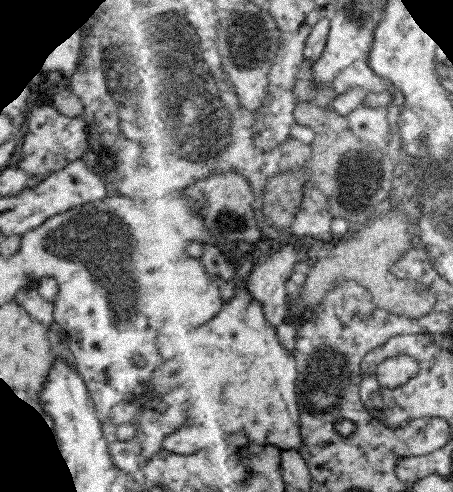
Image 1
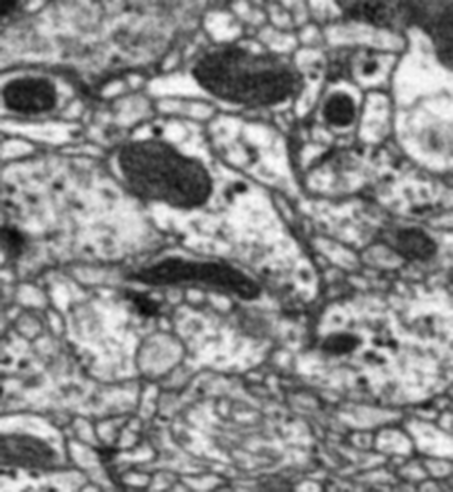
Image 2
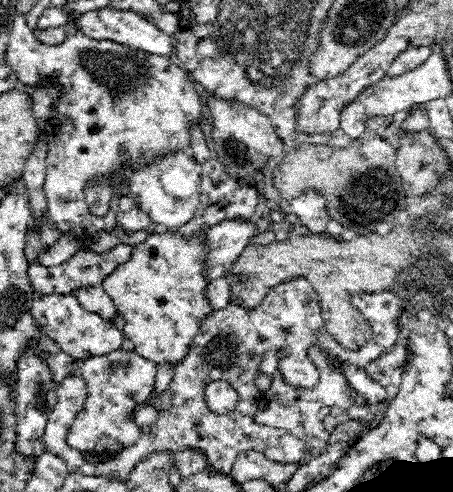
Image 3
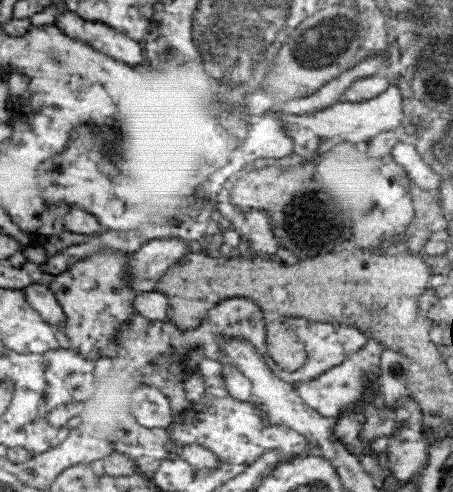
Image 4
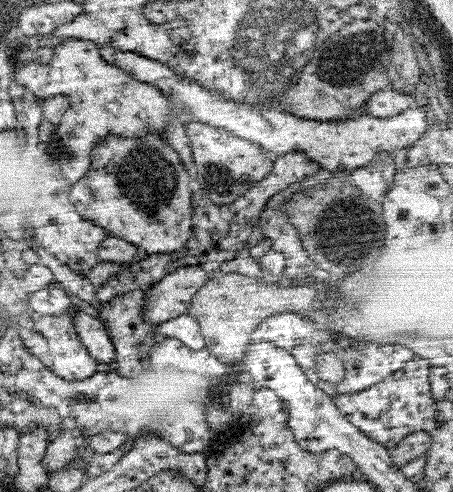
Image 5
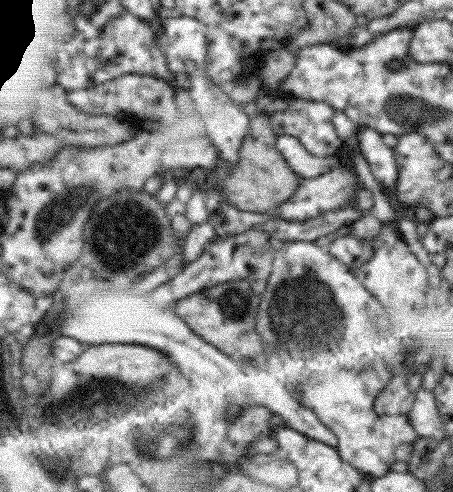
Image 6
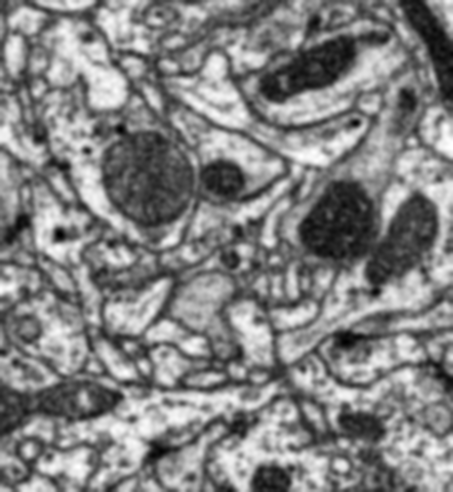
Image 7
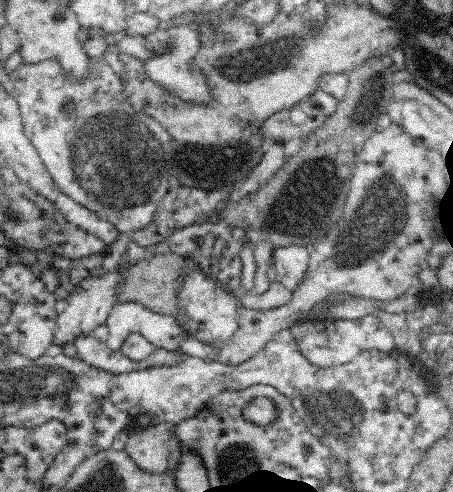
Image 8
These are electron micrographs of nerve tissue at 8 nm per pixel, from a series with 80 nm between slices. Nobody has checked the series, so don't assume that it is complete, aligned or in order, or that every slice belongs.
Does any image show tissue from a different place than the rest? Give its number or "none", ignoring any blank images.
2

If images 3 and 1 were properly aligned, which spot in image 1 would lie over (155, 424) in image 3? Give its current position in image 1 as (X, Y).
(308, 489)

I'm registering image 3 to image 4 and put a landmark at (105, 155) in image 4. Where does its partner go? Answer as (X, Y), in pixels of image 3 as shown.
(149, 151)

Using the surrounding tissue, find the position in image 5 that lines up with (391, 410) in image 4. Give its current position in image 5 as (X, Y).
(435, 425)

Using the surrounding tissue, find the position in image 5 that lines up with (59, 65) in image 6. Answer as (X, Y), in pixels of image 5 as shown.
(435, 382)

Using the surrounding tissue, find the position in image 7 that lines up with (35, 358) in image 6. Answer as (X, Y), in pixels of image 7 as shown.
(406, 90)

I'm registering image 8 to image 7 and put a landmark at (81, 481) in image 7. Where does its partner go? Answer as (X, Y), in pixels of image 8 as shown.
(48, 462)

